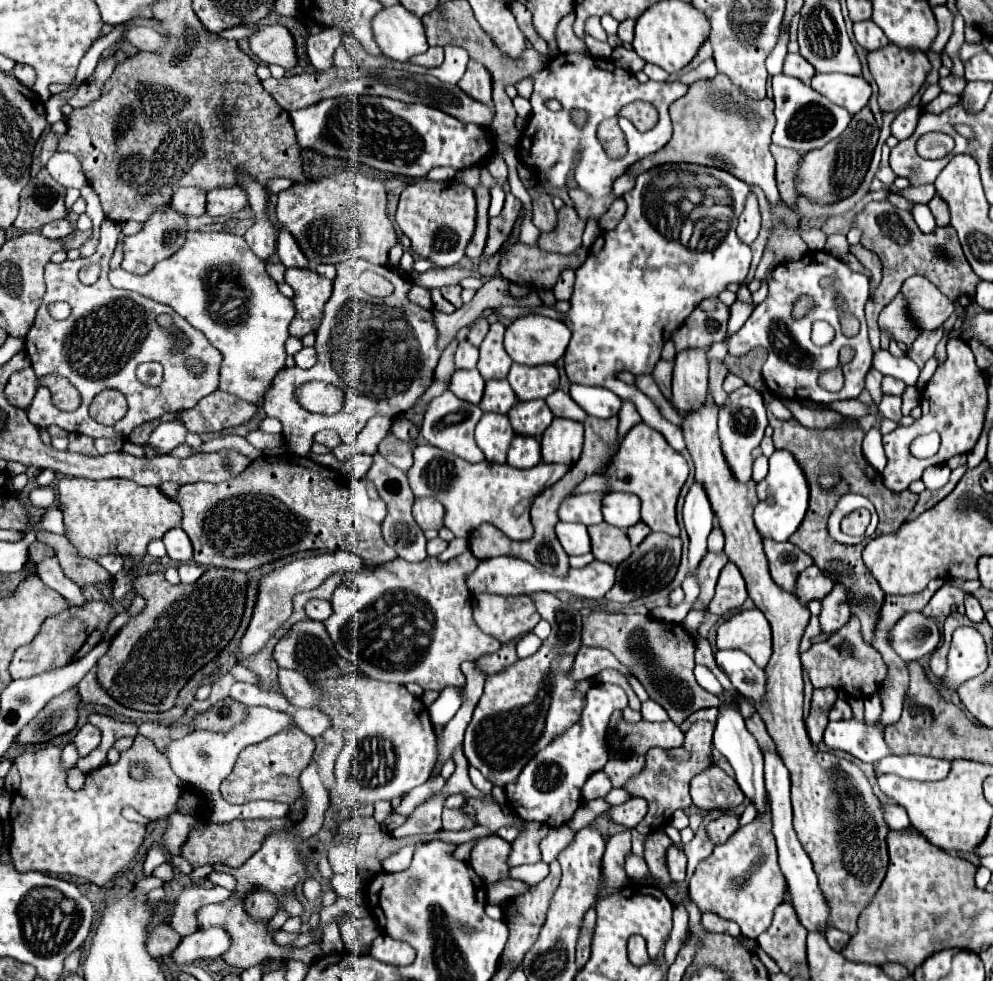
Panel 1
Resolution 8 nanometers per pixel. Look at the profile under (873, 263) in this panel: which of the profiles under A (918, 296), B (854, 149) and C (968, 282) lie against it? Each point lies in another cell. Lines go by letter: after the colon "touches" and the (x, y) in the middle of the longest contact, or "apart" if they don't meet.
A: apart
B: apart
C: touches (878, 259)

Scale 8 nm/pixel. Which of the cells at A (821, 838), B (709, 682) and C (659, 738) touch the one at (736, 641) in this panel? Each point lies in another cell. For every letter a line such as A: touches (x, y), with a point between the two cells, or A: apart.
A: touches (771, 633)
B: apart
C: apart

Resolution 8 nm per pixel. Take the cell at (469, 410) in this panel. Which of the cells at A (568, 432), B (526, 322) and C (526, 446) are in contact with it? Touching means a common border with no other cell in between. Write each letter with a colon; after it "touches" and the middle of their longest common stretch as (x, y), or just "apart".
A: apart
B: apart
C: apart

